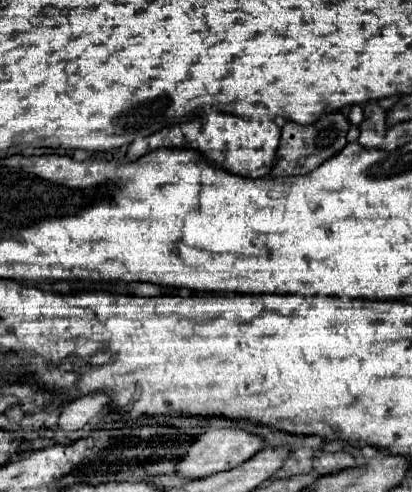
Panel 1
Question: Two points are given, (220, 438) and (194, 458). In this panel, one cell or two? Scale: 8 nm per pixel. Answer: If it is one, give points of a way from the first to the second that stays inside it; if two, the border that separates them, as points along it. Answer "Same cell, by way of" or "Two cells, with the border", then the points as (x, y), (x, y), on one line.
Same cell, by way of (210, 451)

